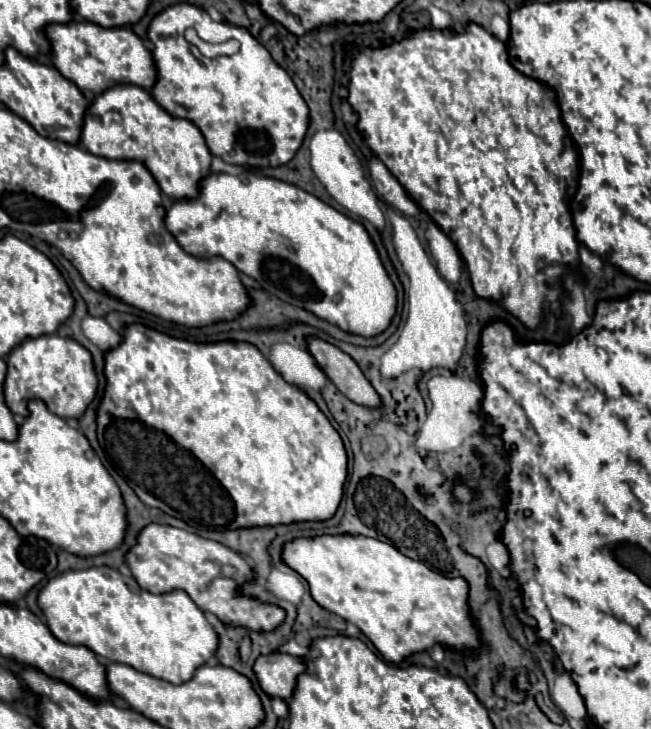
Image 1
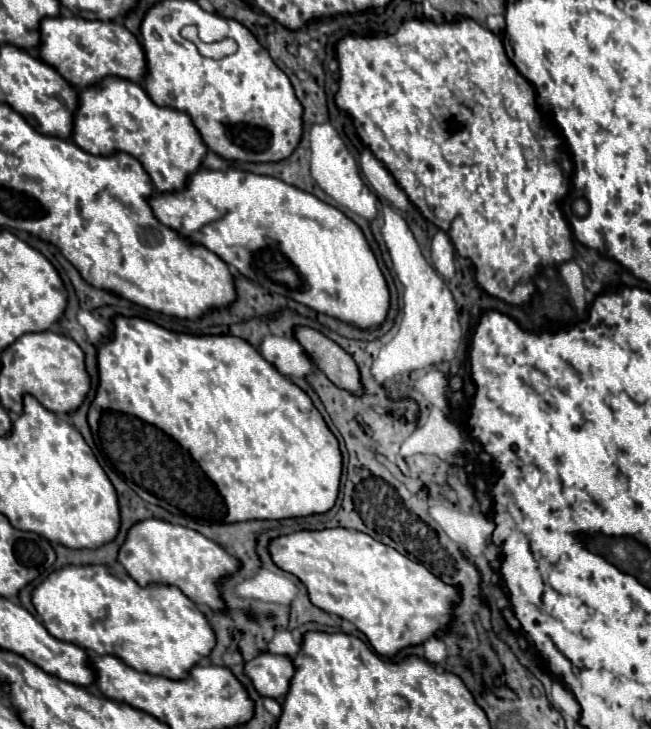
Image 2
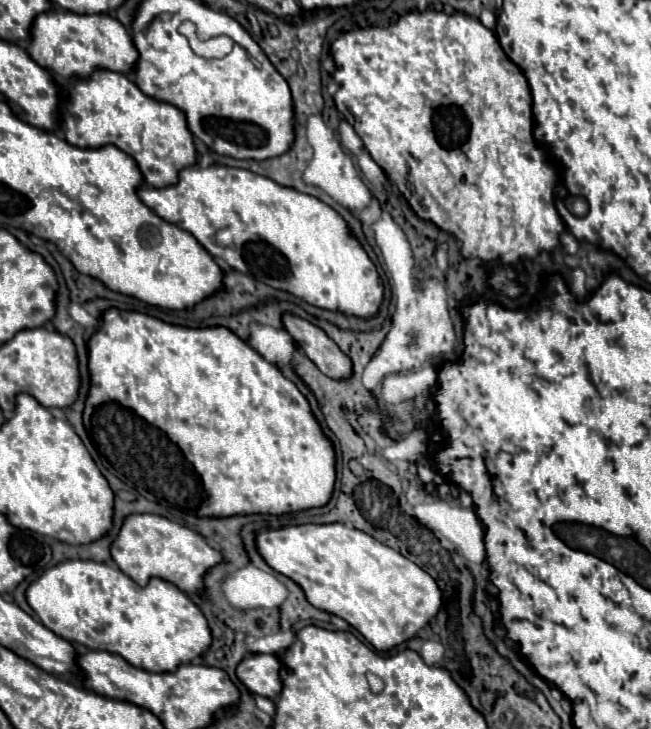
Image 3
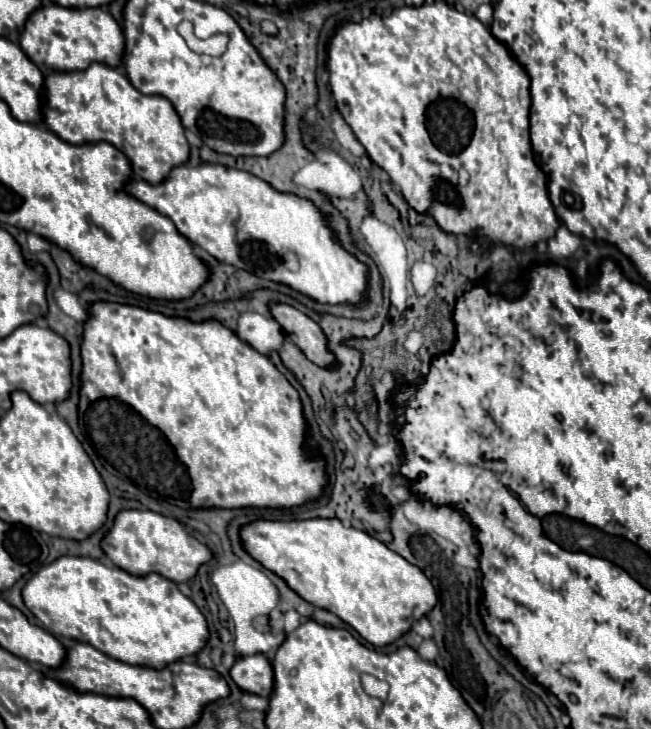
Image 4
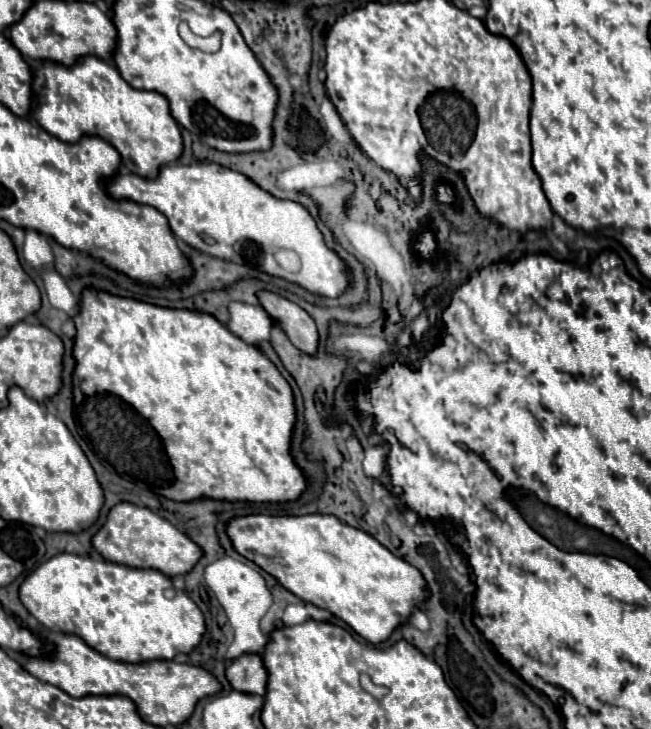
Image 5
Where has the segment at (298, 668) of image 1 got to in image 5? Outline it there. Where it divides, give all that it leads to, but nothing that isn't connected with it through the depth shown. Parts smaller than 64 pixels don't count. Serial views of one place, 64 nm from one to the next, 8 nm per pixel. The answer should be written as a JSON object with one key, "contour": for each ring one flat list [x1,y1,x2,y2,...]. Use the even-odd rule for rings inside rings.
{"contour":[[244,654,226,668,226,678,230,686,238,692,260,694,266,692,266,670,258,654]]}

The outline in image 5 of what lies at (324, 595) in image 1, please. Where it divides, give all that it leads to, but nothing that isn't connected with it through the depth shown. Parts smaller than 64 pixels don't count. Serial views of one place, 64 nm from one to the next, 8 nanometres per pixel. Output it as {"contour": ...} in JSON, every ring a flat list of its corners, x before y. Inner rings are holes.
{"contour":[[250,514,238,516,228,524,228,538,234,550,258,564,264,572,274,576,288,592,298,596,304,602,310,602,318,608,324,608,344,620,356,634,372,644,384,642,392,630,404,622,408,622,412,610,424,602,428,596,426,582,422,574,410,566,404,558,394,556,388,548,384,548,376,538,366,534,364,530,352,528,340,522,330,514,304,514,304,516,266,516,266,514]]}

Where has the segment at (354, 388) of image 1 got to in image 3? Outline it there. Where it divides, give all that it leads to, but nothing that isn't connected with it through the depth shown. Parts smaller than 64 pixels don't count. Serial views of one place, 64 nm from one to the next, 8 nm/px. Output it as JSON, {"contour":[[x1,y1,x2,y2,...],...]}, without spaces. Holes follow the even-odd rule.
{"contour":[[282,314,282,324,288,330,288,334,294,338,294,342,300,346,300,350,330,378,348,378,352,374,352,362,348,356,344,356,338,346,326,336,322,328,316,324,292,314]]}

